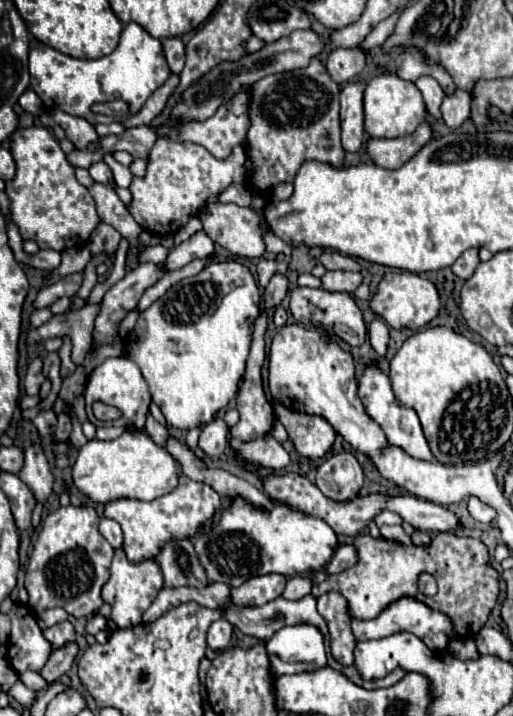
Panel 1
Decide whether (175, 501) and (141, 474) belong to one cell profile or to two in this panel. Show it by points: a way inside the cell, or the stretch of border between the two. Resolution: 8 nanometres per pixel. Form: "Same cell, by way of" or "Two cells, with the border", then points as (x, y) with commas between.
Two cells, with the border (104, 504), (122, 498), (140, 499), (141, 501), (148, 502), (154, 501), (163, 495), (168, 495), (177, 488), (180, 473)

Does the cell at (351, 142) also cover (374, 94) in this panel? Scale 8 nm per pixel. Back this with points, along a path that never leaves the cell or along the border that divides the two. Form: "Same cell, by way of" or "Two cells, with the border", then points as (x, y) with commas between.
Two cells, with the border (366, 84), (364, 90), (363, 105), (364, 126), (367, 137)

